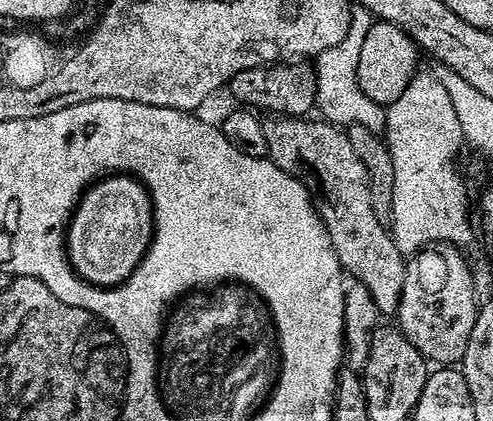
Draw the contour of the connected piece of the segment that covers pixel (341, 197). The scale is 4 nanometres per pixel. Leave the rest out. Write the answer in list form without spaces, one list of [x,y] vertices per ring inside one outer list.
[[[270,114],[262,120],[264,138],[268,138],[268,159],[280,170],[297,176],[310,190],[314,208],[326,227],[328,238],[334,247],[339,264],[349,275],[354,276],[364,286],[368,286],[368,294],[372,294],[372,302],[376,302],[379,313],[383,317],[393,317],[398,310],[398,303],[404,290],[407,257],[399,250],[387,225],[376,218],[376,210],[372,210],[372,194],[368,178],[367,161],[356,150],[352,150],[349,135],[341,127],[327,123],[322,118],[303,118],[300,116],[280,116]]]

